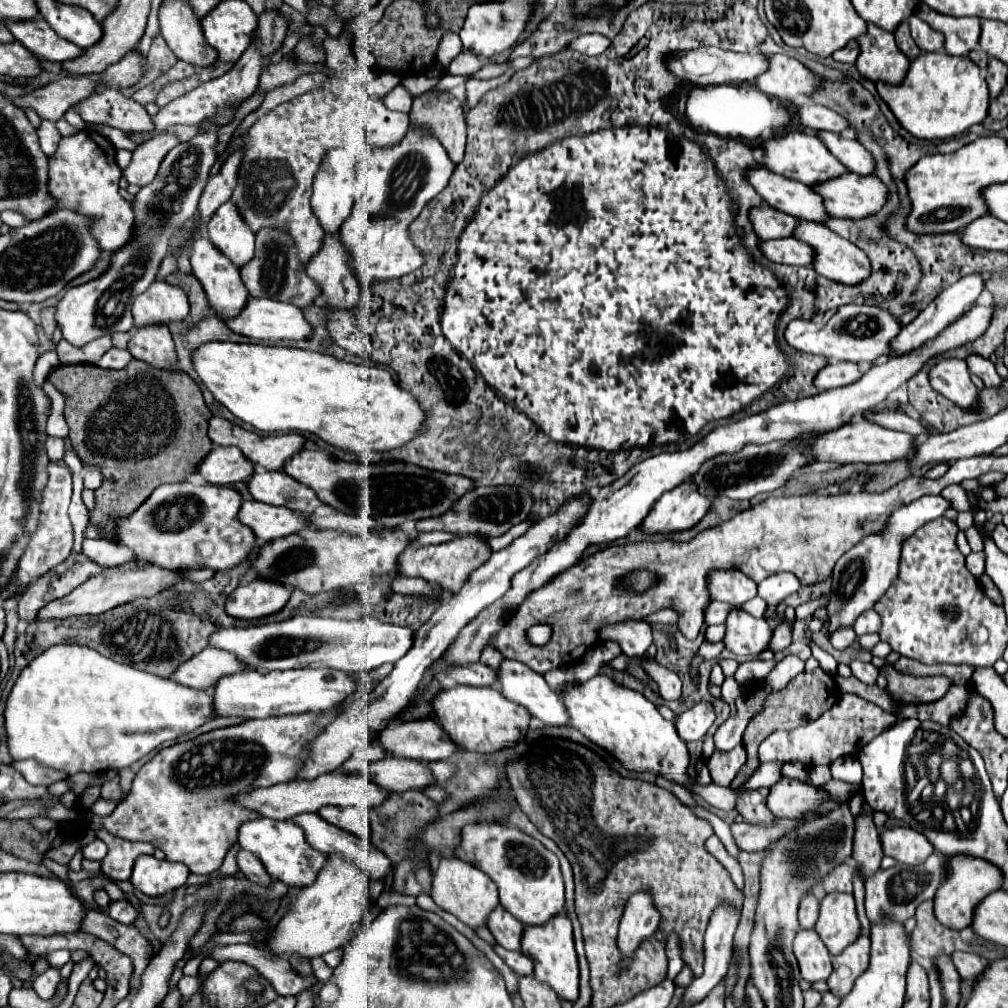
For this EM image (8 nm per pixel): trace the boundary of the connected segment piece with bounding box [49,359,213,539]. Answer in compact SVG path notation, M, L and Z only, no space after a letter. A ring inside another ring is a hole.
M131 359L131 363L121 371L101 369L89 363L57 367L49 373L49 381L65 395L65 419L75 453L83 465L95 465L103 473L103 483L95 489L97 509L91 511L91 521L111 531L115 539L117 535L111 523L113 515L129 515L151 495L155 487L163 483L185 481L185 477L193 473L193 467L213 447L207 437L211 411L207 409L195 381L181 371L167 371L141 363L139 359Z

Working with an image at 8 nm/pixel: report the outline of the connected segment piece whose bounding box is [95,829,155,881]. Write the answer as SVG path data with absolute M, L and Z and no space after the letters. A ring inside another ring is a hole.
M105 829L95 831L101 841L107 845L107 857L101 861L101 871L115 881L127 881L131 877L133 863L143 853L153 853L155 847L151 843L133 843L119 837L109 835Z

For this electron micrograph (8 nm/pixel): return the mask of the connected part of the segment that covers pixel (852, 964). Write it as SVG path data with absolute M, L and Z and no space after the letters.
M855 869L853 875L853 895L857 901L857 913L859 913L859 921L861 921L861 937L847 947L841 955L833 957L833 973L827 979L829 991L843 999L847 995L847 991L851 991L851 987L855 985L855 979L859 975L863 975L863 971L869 967L869 919L865 915L865 907L863 907L863 883L865 877L861 873L861 869Z

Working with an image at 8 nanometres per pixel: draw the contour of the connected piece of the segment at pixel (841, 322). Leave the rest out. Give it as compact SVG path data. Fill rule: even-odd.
M843 305L839 309L825 311L819 319L793 319L785 331L789 347L821 355L829 361L875 361L889 353L889 341L901 331L897 319L879 307L869 305Z

